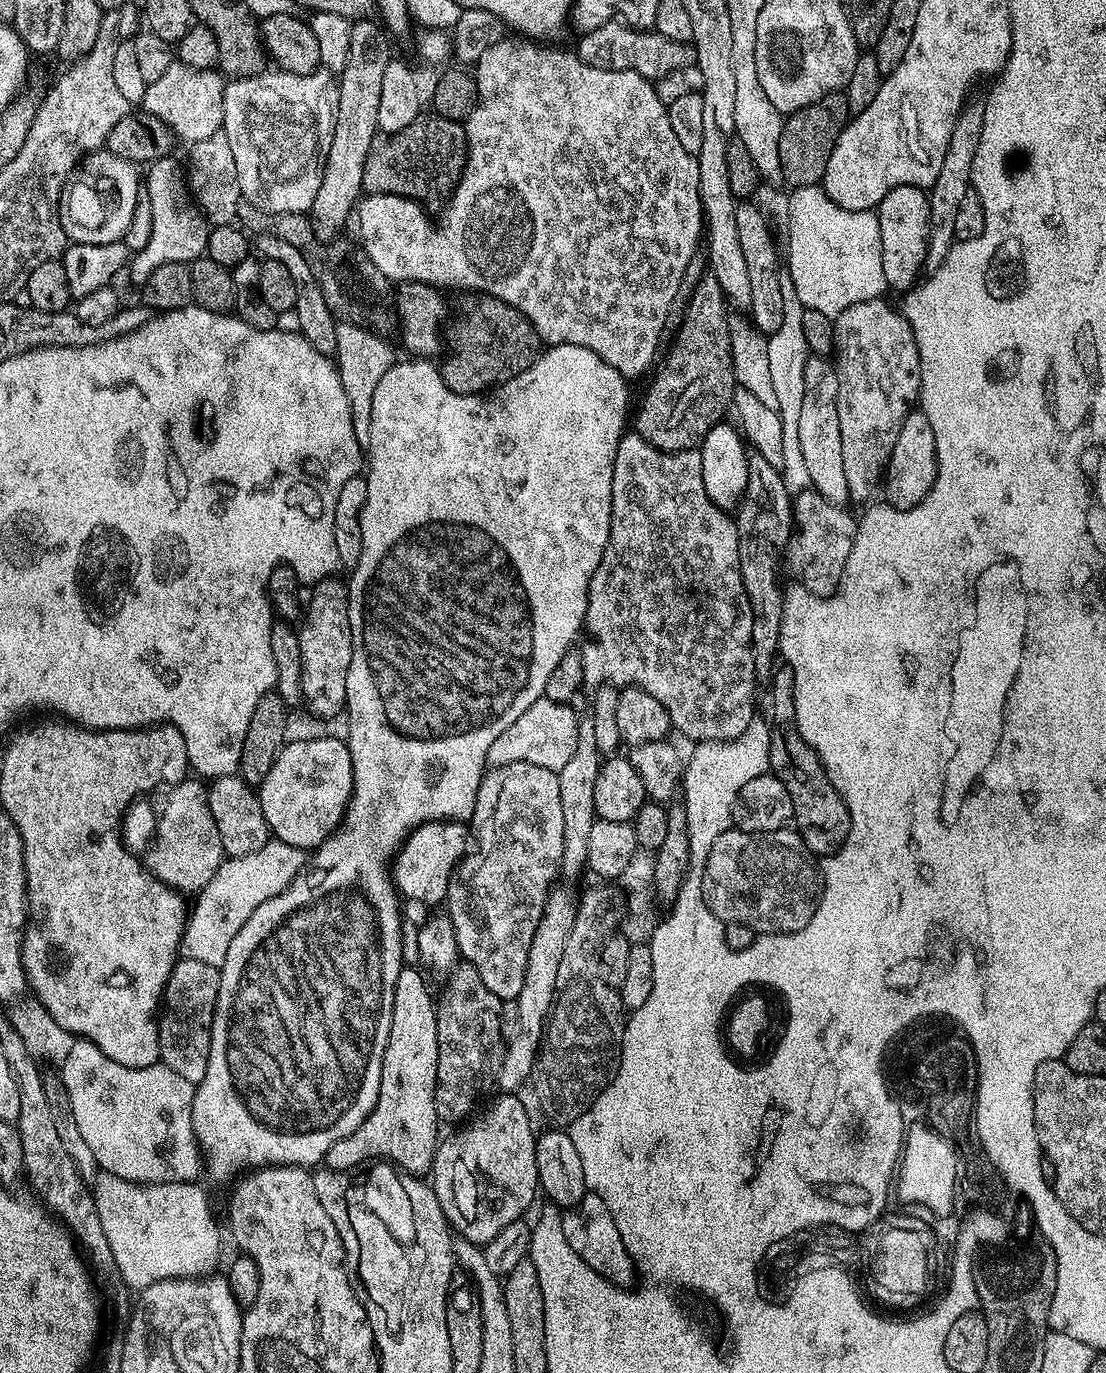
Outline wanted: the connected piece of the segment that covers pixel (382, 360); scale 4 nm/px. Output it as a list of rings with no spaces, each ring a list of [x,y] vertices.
[[[361,324],[336,325],[337,344],[334,363],[340,370],[340,381],[346,390],[346,398],[350,402],[350,414],[354,422],[354,434],[361,446],[370,442],[370,422],[374,410],[374,390],[378,390],[378,382],[382,382],[382,374],[390,370],[394,363],[392,348],[383,335],[363,328]]]

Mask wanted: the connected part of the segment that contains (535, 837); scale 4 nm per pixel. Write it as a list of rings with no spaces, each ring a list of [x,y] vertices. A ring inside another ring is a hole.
[[[510,762],[510,766],[489,767],[484,774],[484,781],[478,786],[478,798],[474,802],[474,814],[470,821],[470,836],[474,841],[474,852],[476,848],[476,865],[473,866],[471,859],[465,858],[456,865],[448,883],[448,894],[446,897],[446,915],[452,920],[456,931],[456,946],[459,955],[467,963],[482,974],[482,982],[486,982],[490,994],[497,996],[502,1002],[515,1000],[516,995],[522,990],[528,959],[530,958],[530,942],[534,942],[534,930],[538,930],[538,922],[542,918],[542,910],[546,906],[546,898],[557,883],[556,876],[561,875],[560,859],[562,858],[562,793],[558,791],[557,773],[546,770],[546,766],[534,766],[530,762]]]

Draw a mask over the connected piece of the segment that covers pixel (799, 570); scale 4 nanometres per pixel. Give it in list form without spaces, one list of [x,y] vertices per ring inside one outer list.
[[[807,490],[794,496],[795,525],[789,538],[786,551],[786,568],[793,572],[795,579],[808,587],[813,596],[830,596],[840,584],[842,574],[846,570],[846,562],[850,558],[850,550],[856,537],[857,517],[851,516],[847,507],[832,504],[815,490]]]

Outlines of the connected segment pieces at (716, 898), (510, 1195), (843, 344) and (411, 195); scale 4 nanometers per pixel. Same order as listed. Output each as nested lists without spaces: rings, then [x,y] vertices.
[[[730,827],[714,842],[714,846],[708,848],[708,857],[700,872],[700,894],[704,897],[709,912],[716,915],[716,919],[724,921],[725,924],[741,924],[750,926],[757,934],[794,934],[806,926],[806,922],[812,920],[812,915],[818,911],[818,901],[822,891],[822,876],[816,873],[817,857],[813,856],[811,850],[802,842],[800,833],[791,827],[779,828],[776,832],[743,832],[737,828]]]
[[[500,1094],[497,1097],[480,1117],[477,1115],[456,1130],[461,1132],[439,1141],[430,1173],[449,1225],[457,1233],[460,1231],[463,1239],[481,1246],[489,1244],[506,1226],[521,1219],[525,1215],[523,1212],[535,1202],[540,1188],[537,1133],[532,1132],[532,1120],[519,1095]]]
[[[884,298],[867,300],[866,302],[854,302],[854,306],[846,306],[842,314],[834,318],[834,363],[838,374],[838,427],[842,429],[842,463],[846,469],[846,490],[848,491],[849,501],[868,500],[871,501],[872,495],[878,492],[882,481],[886,476],[888,459],[894,450],[894,442],[898,442],[898,430],[902,430],[902,422],[907,418],[909,412],[913,411],[914,405],[920,400],[920,359],[918,358],[918,346],[912,333],[912,324],[907,315],[902,311],[895,312]]]
[[[422,114],[410,126],[406,126],[406,130],[401,132],[390,132],[387,134],[377,135],[370,146],[370,154],[366,154],[366,166],[362,170],[362,189],[365,193],[375,194],[377,196],[407,196],[408,199],[419,202],[421,205],[427,206],[429,209],[439,209],[441,205],[451,196],[455,190],[456,184],[460,180],[460,176],[464,173],[464,163],[468,157],[468,136],[464,132],[464,124],[459,120],[447,120],[435,114]]]

